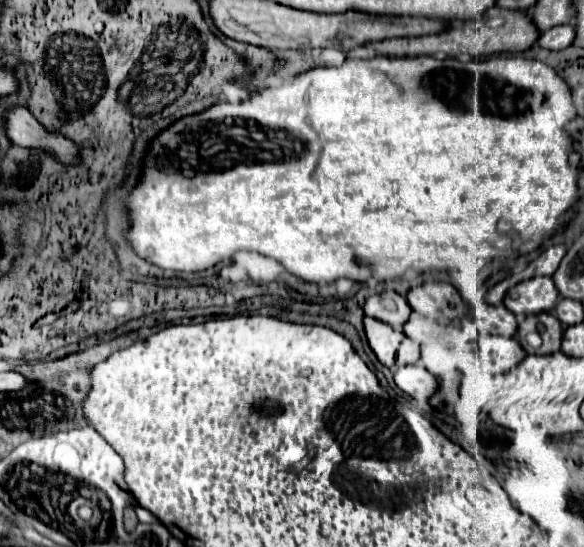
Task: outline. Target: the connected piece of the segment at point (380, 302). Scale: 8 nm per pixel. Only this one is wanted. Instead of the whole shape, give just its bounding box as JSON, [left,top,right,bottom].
[364,292,410,330]

